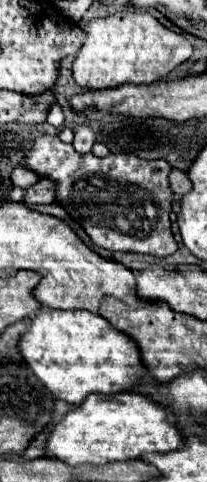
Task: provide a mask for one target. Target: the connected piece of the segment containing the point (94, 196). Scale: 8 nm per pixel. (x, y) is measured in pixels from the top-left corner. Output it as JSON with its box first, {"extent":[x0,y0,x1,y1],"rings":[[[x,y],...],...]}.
{"extent":[25,136,177,256],"rings":[[[37,136],[31,142],[31,148],[25,156],[25,168],[33,170],[35,174],[49,178],[55,182],[55,200],[61,208],[67,210],[67,214],[83,226],[87,236],[93,240],[95,246],[109,246],[107,250],[119,250],[119,252],[141,252],[141,254],[153,254],[153,256],[169,256],[177,250],[177,242],[173,240],[171,232],[171,202],[173,192],[169,190],[169,170],[171,166],[165,160],[143,160],[139,156],[121,152],[121,154],[109,154],[105,158],[99,158],[95,154],[79,154],[71,144],[65,144],[59,140],[59,136]]]}

